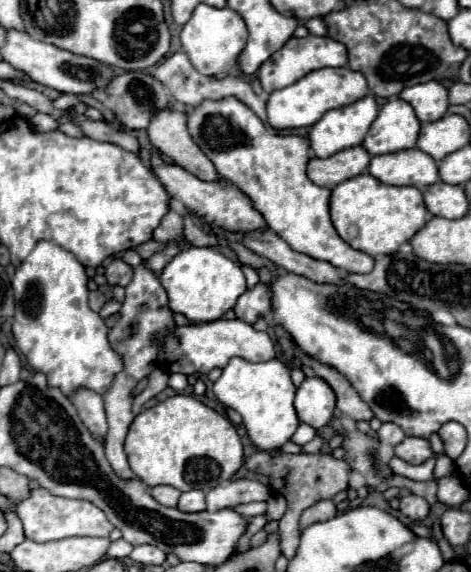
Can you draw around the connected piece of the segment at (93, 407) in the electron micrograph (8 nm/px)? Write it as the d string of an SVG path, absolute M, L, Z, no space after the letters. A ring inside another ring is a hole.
M77 390L73 396L73 404L83 420L83 424L89 428L91 436L95 440L105 442L107 436L107 416L103 398L91 390Z

